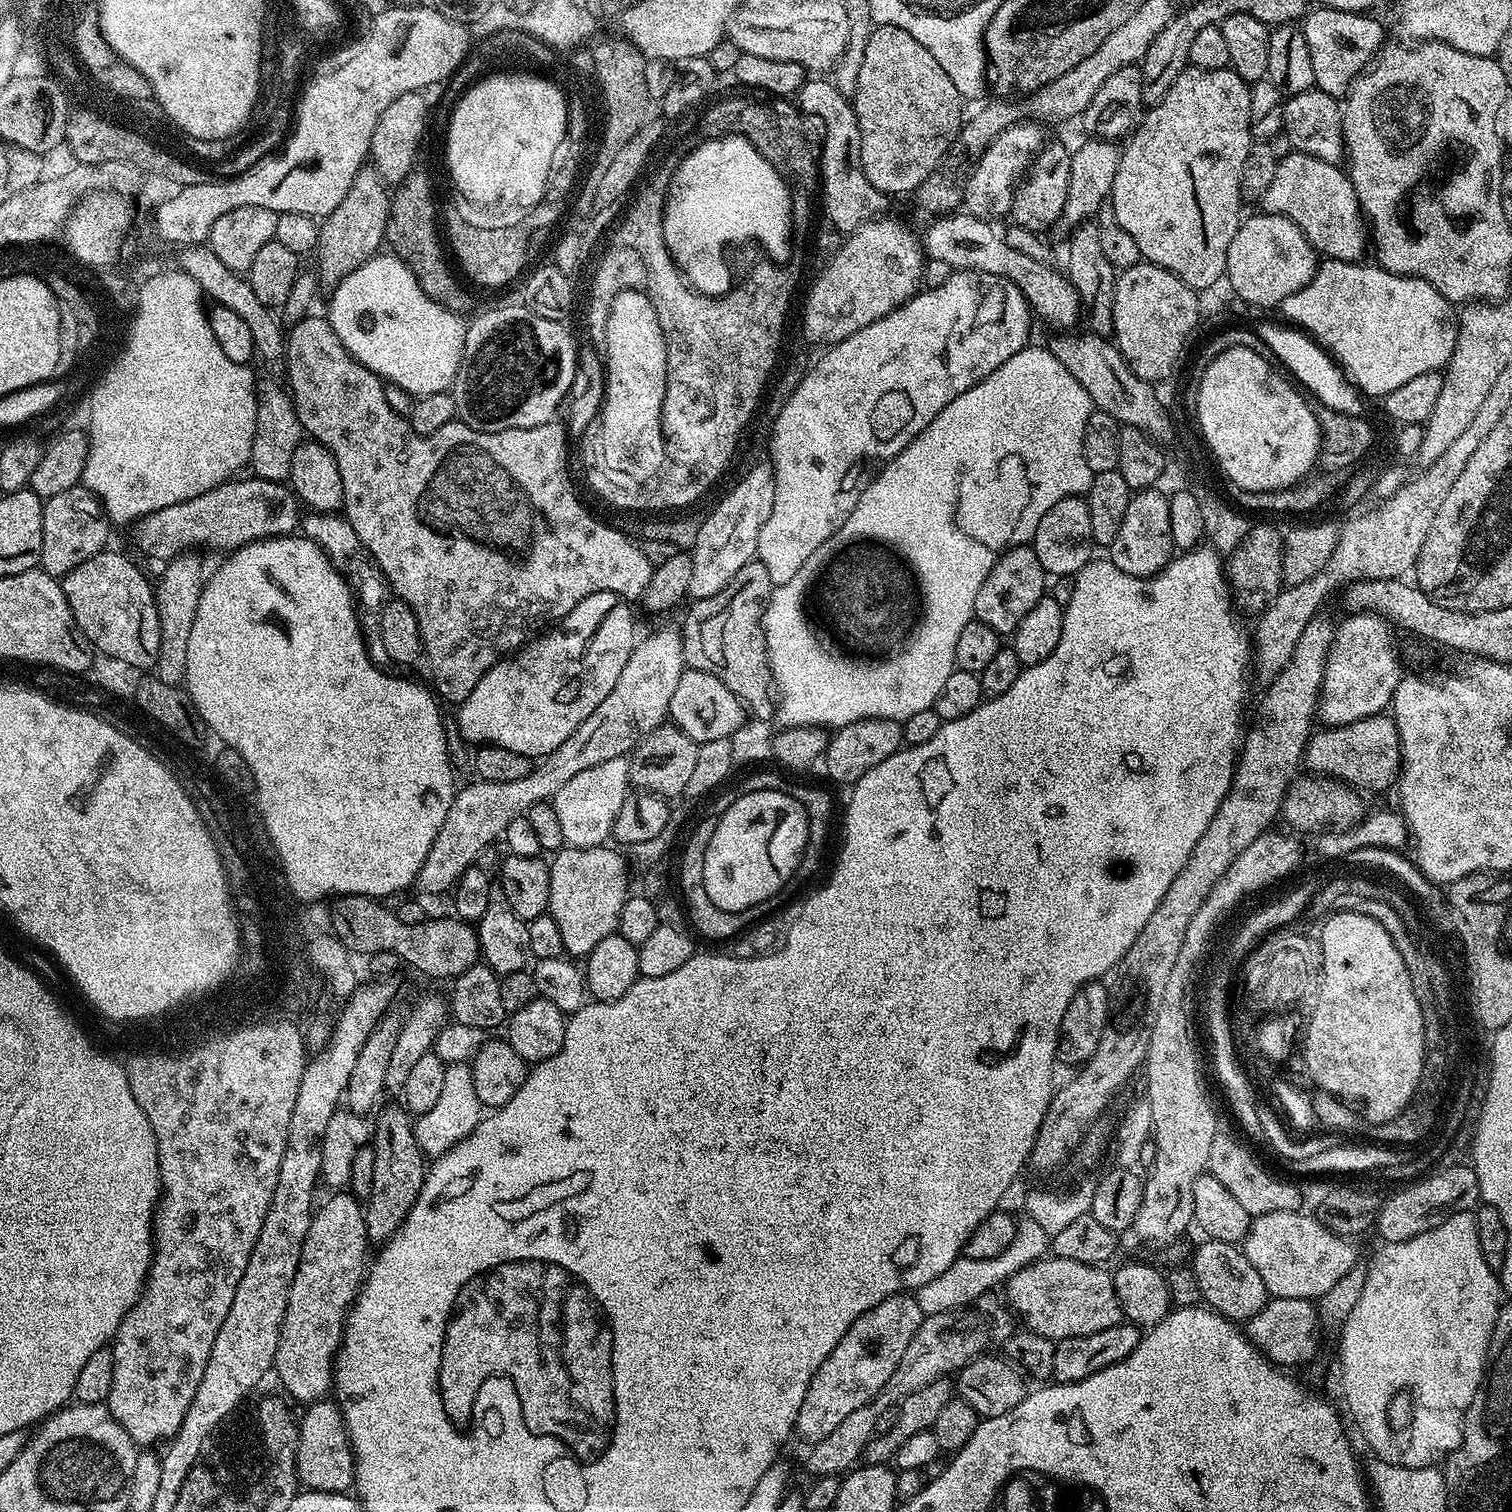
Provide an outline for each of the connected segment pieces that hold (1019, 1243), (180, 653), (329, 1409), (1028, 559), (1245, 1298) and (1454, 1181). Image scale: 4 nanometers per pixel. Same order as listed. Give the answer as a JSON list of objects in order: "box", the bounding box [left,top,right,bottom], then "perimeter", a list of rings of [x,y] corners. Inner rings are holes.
[{"box":[914,1218,1050,1316],"perimeter":[[[1027,1218],[1019,1221],[1016,1237],[998,1258],[966,1258],[961,1255],[959,1260],[955,1260],[938,1278],[933,1278],[931,1282],[926,1282],[926,1286],[915,1289],[914,1295],[918,1306],[923,1310],[925,1316],[952,1312],[956,1308],[967,1308],[978,1298],[989,1295],[993,1290],[999,1289],[1018,1270],[1022,1270],[1028,1264],[1033,1264],[1035,1260],[1045,1259],[1050,1252],[1050,1237],[1038,1226],[1037,1222]]]},{"box":[154,553,204,685],"perimeter":[[[181,553],[175,559],[167,561],[159,582],[156,582],[154,586],[160,632],[159,658],[154,674],[167,685],[181,685],[185,678],[186,651],[189,646],[190,631],[204,585],[202,564],[196,556],[199,555]]]},{"box":[297,1398,354,1492],"perimeter":[[[325,1398],[311,1401],[305,1408],[304,1417],[298,1420],[297,1481],[314,1492],[348,1492],[354,1484],[354,1457],[339,1404]]]},{"box":[975,546,1046,634],"perimeter":[[[1031,546],[1009,548],[996,557],[996,565],[986,574],[986,582],[982,582],[982,590],[975,592],[975,619],[984,623],[999,634],[1011,634],[1016,631],[1018,622],[1034,610],[1034,606],[1046,594],[1044,588],[1046,573],[1038,562],[1036,549]]]},{"box":[1190,1238,1270,1322],"perimeter":[[[1207,1238],[1202,1242],[1190,1261],[1201,1299],[1213,1311],[1233,1322],[1248,1321],[1254,1314],[1258,1314],[1258,1311],[1262,1310],[1262,1306],[1270,1299],[1262,1276],[1251,1265],[1239,1245]]]},{"box":[1378,1164,1481,1244],"perimeter":[[[1452,1164],[1449,1168],[1440,1168],[1437,1172],[1429,1171],[1423,1178],[1409,1183],[1401,1192],[1385,1199],[1380,1206],[1378,1232],[1385,1236],[1388,1244],[1414,1238],[1429,1231],[1442,1221],[1459,1212],[1471,1213],[1481,1203],[1480,1187],[1476,1169],[1464,1164]]]}]

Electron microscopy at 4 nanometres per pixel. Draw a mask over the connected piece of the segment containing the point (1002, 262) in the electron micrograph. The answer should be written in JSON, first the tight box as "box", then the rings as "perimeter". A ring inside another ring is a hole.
{"box":[922,210,1081,330],"perimeter":[[[967,210],[940,214],[933,220],[936,221],[922,232],[922,247],[927,259],[946,262],[958,272],[985,272],[1012,281],[1028,300],[1029,309],[1037,317],[1040,315],[1050,327],[1056,328],[1052,330],[1072,330],[1079,320],[1081,323],[1080,296],[1063,271],[1042,266],[1029,255],[1011,249],[1003,235],[991,228],[993,225],[989,221],[972,216]]]}

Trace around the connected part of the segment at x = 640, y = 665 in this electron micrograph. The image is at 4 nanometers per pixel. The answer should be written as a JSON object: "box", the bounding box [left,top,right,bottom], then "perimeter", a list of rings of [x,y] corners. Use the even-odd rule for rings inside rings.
{"box":[419,628,686,892],"perimeter":[[[660,628],[643,640],[644,637],[633,647],[626,666],[622,666],[622,674],[618,674],[618,682],[614,682],[614,690],[598,702],[594,714],[562,746],[533,766],[526,778],[506,782],[476,778],[473,784],[465,788],[463,785],[457,791],[450,810],[446,810],[446,822],[442,822],[442,830],[438,830],[438,838],[434,838],[434,846],[420,871],[419,887],[428,892],[444,892],[449,887],[449,891],[461,874],[479,861],[476,859],[484,848],[490,847],[500,835],[501,839],[519,816],[521,819],[536,803],[551,801],[574,774],[582,774],[582,770],[590,770],[598,762],[610,762],[610,758],[627,757],[644,737],[669,719],[670,698],[674,698],[678,678],[686,671],[684,637],[677,629],[675,632],[672,628]]]}

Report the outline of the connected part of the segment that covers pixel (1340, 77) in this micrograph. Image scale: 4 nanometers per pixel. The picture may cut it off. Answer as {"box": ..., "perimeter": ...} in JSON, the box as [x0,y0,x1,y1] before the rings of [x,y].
{"box":[1302,6,1385,98],"perimeter":[[[1323,6],[1315,8],[1302,20],[1306,46],[1310,46],[1310,63],[1314,66],[1315,87],[1334,98],[1340,98],[1381,51],[1385,43],[1384,28],[1372,14],[1334,10]]]}

